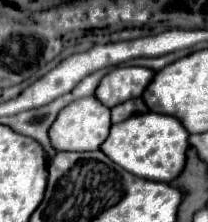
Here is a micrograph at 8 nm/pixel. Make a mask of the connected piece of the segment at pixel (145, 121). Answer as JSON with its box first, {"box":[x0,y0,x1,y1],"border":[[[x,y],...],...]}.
{"box":[101,112,189,182],"border":[[[155,112],[135,114],[133,118],[121,124],[113,124],[109,138],[101,146],[101,150],[127,172],[141,176],[145,180],[161,180],[161,182],[173,182],[183,172],[187,160],[187,148],[189,148],[189,132],[185,130],[185,126],[181,126],[181,120]]]}

